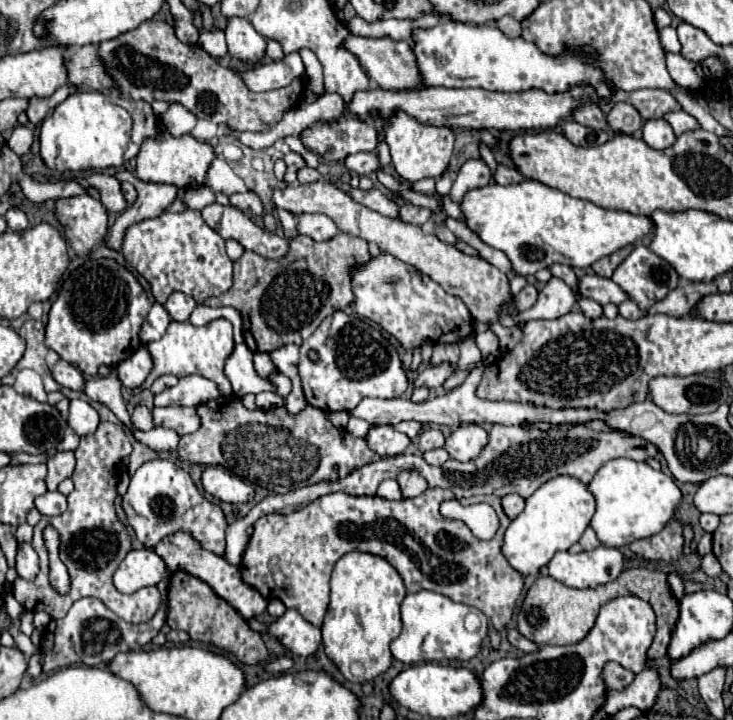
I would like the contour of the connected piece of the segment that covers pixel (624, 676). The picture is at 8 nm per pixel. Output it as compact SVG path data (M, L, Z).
M607 663L607 665L605 665L605 683L607 683L609 689L621 691L621 689L625 689L633 679L635 679L635 673L623 669L621 665L617 665L617 663Z

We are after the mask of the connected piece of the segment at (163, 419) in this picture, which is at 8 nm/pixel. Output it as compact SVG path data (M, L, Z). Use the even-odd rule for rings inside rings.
M163 407L153 411L153 423L175 429L179 435L187 435L201 427L201 417L197 415L197 407Z

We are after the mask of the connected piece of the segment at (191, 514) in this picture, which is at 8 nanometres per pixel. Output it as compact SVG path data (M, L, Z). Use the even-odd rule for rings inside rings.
M153 459L137 469L137 473L131 477L127 493L123 495L123 509L137 539L147 549L153 549L165 535L183 529L193 533L193 537L201 541L207 551L217 555L223 555L225 551L227 519L223 509L205 499L195 487L191 475L169 459Z

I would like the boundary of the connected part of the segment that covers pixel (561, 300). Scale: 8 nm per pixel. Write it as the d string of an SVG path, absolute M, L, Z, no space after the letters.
M553 277L539 293L537 303L523 313L517 313L517 317L505 315L499 319L503 327L511 327L517 321L529 321L529 319L559 319L573 311L573 305L577 303L575 293L569 285L565 285L561 279Z

